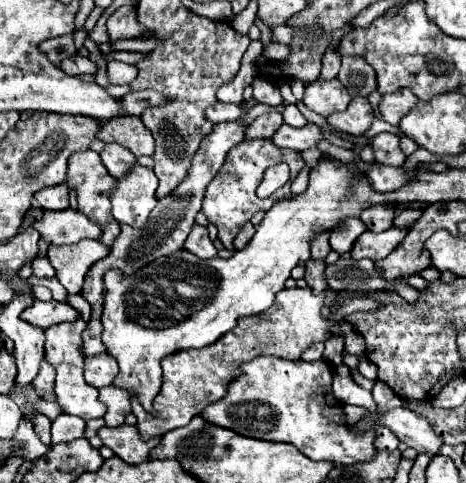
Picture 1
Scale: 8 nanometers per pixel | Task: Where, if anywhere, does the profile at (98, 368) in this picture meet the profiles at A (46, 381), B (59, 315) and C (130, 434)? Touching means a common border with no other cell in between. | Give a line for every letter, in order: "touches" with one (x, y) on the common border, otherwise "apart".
A: apart
B: apart
C: apart

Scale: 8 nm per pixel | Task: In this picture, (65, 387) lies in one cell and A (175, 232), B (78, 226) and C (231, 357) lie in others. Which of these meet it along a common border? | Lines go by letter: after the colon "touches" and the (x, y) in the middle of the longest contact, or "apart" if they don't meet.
A: touches (82, 342)
B: apart
C: touches (103, 402)

